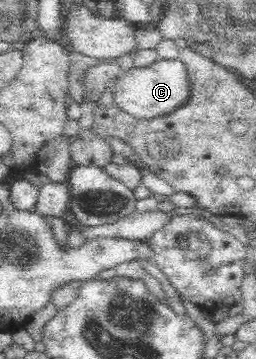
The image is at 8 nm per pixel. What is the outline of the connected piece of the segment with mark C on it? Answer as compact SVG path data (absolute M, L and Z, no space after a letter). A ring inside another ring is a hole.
M159 59L148 68L132 68L124 72L111 87L114 102L123 111L142 120L154 120L160 116L168 116L182 106L186 106L192 98L186 66L179 59Z

